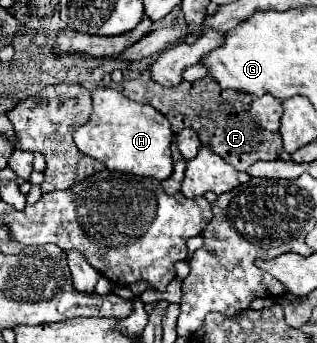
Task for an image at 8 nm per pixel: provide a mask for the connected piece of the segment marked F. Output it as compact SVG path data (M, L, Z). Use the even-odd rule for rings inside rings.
M147 68L141 72L139 78L123 82L123 94L135 102L149 102L155 110L159 110L171 122L173 134L179 134L179 130L183 128L193 128L199 134L201 144L211 146L213 152L223 156L241 172L245 172L257 160L275 160L277 152L283 148L279 132L265 132L253 124L249 116L251 94L217 90L217 82L211 76L205 76L199 82L181 82L179 86L165 88L151 78L151 68ZM219 100L231 100L233 104L223 106L217 104Z

